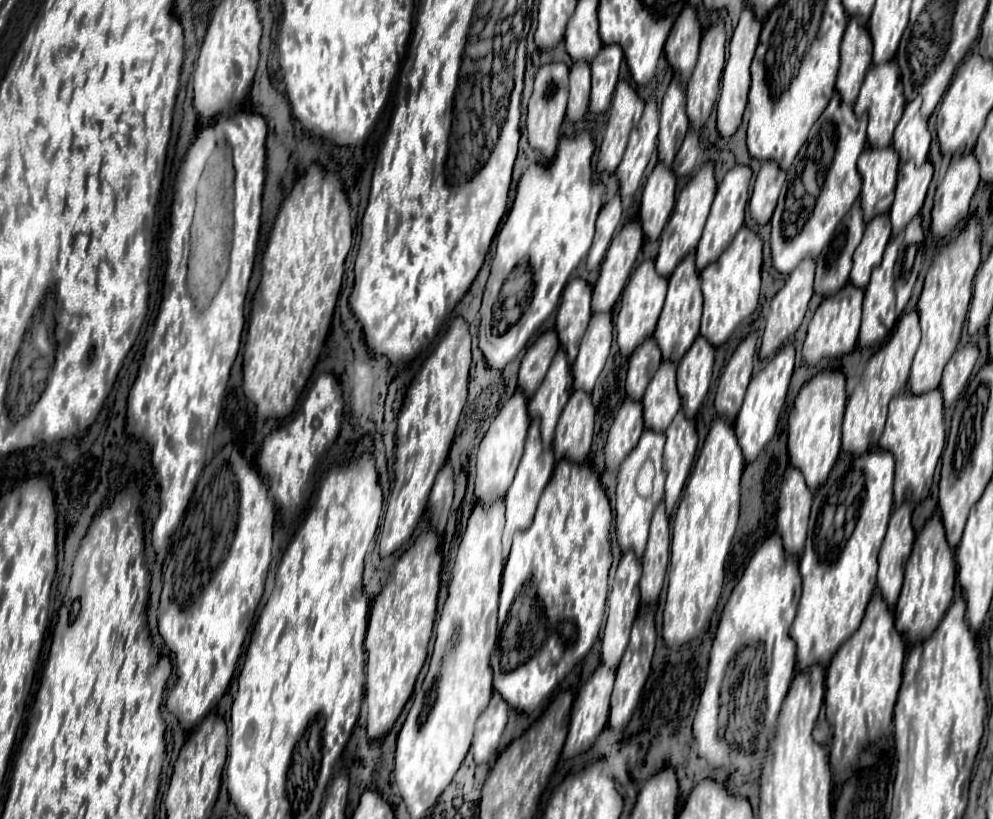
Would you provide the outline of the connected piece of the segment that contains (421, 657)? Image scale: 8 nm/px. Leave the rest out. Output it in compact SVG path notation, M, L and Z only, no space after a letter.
M428 529L422 533L412 549L408 549L394 565L394 573L388 577L388 583L384 585L382 593L376 597L372 611L370 611L370 623L366 633L364 647L366 650L366 682L365 696L368 703L368 719L366 729L370 739L382 739L390 729L394 727L396 719L400 717L404 705L408 703L414 683L418 679L418 673L426 661L426 647L428 639L434 627L434 615L436 615L436 601L438 601L438 587L440 587L440 569L442 569L442 555L440 555L440 541L436 537L434 529Z

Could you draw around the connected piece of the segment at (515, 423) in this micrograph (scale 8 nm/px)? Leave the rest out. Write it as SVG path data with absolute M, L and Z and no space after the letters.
M518 389L500 409L500 413L496 415L496 419L492 421L490 429L486 431L484 439L480 441L478 447L478 461L476 461L476 489L474 495L482 505L492 505L494 501L500 501L506 497L508 487L514 481L514 473L518 469L518 463L522 459L524 453L524 441L526 441L526 433L528 433L528 401L522 393L522 389Z

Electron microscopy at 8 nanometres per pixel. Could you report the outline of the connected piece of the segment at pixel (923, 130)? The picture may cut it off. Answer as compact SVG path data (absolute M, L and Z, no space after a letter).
M918 97L906 105L904 115L896 127L892 147L898 151L902 163L910 159L916 165L926 163L928 149L930 149L930 131L926 119L920 115Z

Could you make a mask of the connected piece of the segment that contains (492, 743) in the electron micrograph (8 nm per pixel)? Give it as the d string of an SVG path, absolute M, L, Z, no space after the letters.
M494 693L488 709L480 715L476 723L472 753L478 765L488 763L490 757L498 753L498 745L500 745L506 721L508 721L508 705L506 701L502 701L498 693Z

